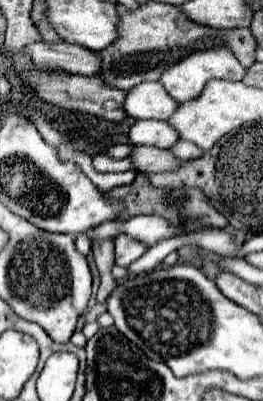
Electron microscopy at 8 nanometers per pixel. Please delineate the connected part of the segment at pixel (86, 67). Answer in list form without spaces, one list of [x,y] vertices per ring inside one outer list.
[[[34,43],[26,49],[26,53],[32,57],[34,65],[38,67],[60,67],[66,73],[78,73],[78,75],[98,75],[102,69],[102,59],[96,51],[90,51],[82,45],[74,43]]]

